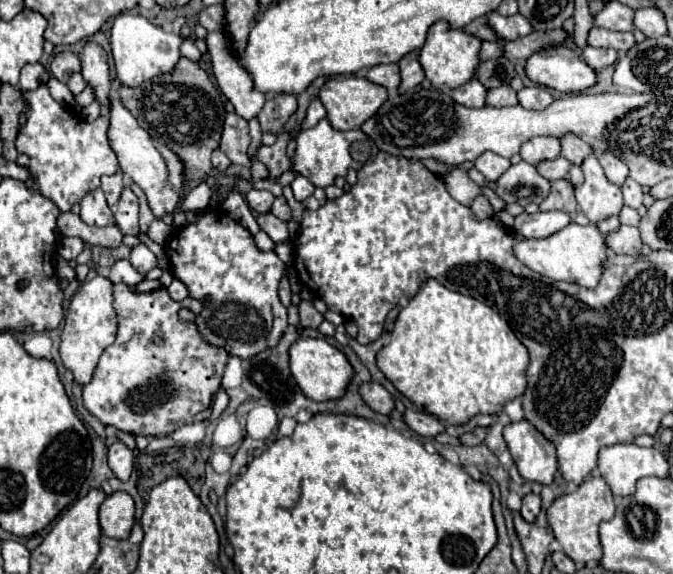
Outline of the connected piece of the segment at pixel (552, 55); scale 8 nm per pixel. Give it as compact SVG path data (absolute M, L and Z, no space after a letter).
M551 45L525 61L525 75L543 87L563 93L579 93L597 83L595 71L571 49Z

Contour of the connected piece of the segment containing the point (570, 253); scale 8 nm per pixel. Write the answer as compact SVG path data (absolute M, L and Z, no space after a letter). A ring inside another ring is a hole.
M569 223L561 231L545 237L545 239L521 239L513 245L513 253L517 259L527 265L529 269L553 279L553 281L567 281L577 283L583 287L597 287L599 277L603 273L603 261L607 259L607 245L605 237L599 233L599 229L591 223L587 227L581 227L577 223Z

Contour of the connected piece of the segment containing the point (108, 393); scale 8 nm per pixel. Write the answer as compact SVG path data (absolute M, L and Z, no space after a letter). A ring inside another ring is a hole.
M115 285L115 309L119 315L119 331L113 345L109 345L99 365L93 373L93 379L83 385L83 405L89 413L93 413L103 425L113 425L119 431L131 435L167 435L177 431L179 427L193 423L195 415L211 405L211 397L221 387L221 377L225 363L229 359L225 349L217 349L201 339L195 323L179 321L179 309L187 307L195 315L201 311L203 303L195 299L183 299L181 303L173 301L165 287L151 293L135 293L127 285ZM169 383L173 387L173 397L165 397L163 391Z

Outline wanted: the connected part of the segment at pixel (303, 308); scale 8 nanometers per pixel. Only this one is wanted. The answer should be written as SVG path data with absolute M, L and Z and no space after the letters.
M301 301L299 303L299 319L301 319L301 325L303 327L317 329L319 323L323 321L323 315L313 307L311 301Z

